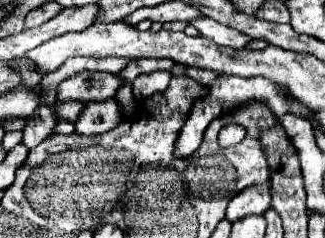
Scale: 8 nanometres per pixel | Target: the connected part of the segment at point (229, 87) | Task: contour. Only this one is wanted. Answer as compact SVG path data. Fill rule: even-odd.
M221 75L217 77L211 87L209 87L209 93L205 97L199 97L191 111L189 111L189 117L183 125L183 129L179 131L179 137L175 141L175 149L173 149L173 155L179 157L179 159L185 159L185 157L191 157L191 153L195 153L203 141L203 133L205 133L205 127L211 123L211 119L215 119L217 115L221 115L221 111L227 111L227 109L233 109L237 105L243 105L245 101L249 99L259 99L259 101L265 101L271 111L281 117L285 115L285 109L291 111L291 105L285 107L285 101L279 97L277 89L275 89L275 83L271 83L269 79L263 79L263 77L251 77L251 79L243 79L243 77L237 77L237 75Z

